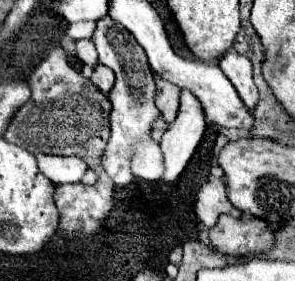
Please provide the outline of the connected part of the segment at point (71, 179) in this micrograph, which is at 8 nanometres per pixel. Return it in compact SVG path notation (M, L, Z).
M36 155L38 169L54 183L78 183L86 173L88 165L80 157L58 157L58 155Z

